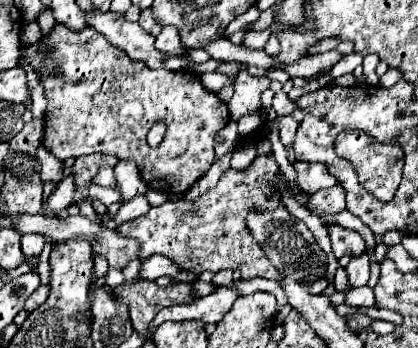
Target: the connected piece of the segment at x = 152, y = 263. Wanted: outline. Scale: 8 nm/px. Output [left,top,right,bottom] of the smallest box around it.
[141,255,197,283]

